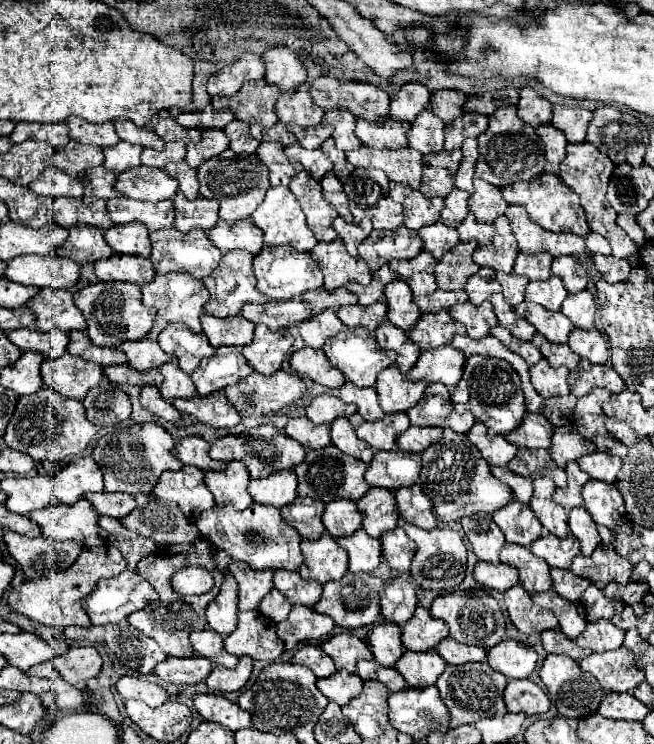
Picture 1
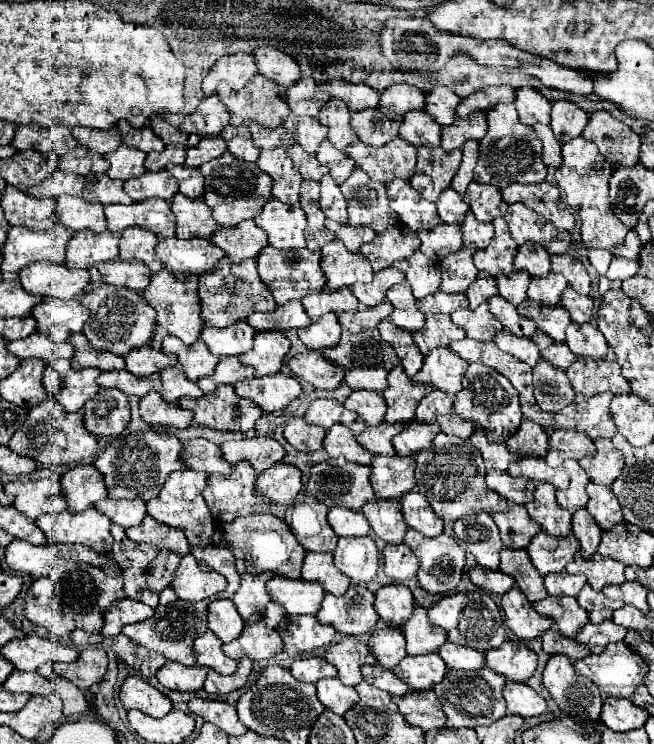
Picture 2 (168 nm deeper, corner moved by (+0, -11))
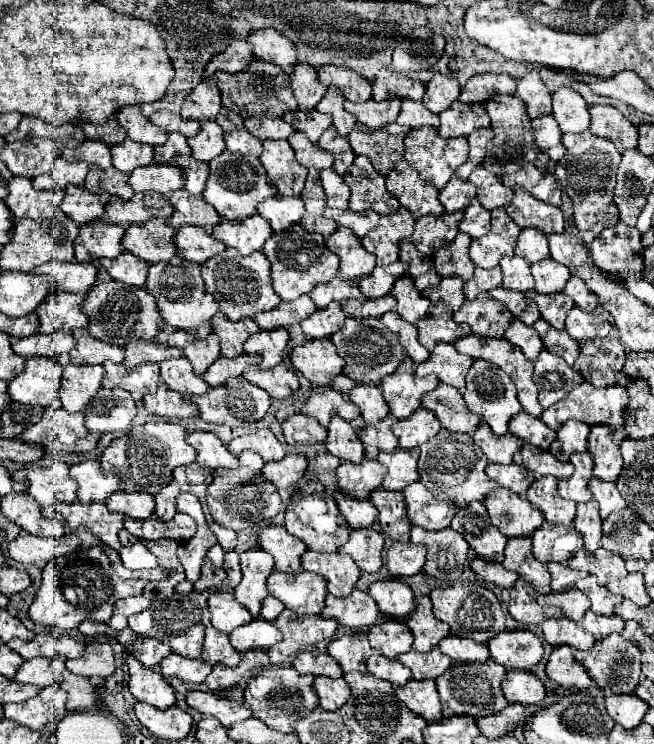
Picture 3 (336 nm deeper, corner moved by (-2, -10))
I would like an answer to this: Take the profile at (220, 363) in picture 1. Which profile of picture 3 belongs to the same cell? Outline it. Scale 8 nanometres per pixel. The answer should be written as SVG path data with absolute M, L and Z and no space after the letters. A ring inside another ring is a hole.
M242 354L238 358L216 358L216 362L212 362L212 366L202 374L204 382L212 388L216 386L224 386L224 382L232 376L242 376L242 372L250 366L250 364L258 364L260 358L256 356L248 356L248 354Z

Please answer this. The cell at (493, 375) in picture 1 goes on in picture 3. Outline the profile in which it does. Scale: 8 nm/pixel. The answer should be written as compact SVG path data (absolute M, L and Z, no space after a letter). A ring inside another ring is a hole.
M474 360L472 368L468 370L468 376L466 376L466 388L464 388L464 400L466 400L466 406L480 414L484 418L484 422L492 428L494 434L506 434L508 432L508 420L522 412L522 406L516 398L516 386L514 382L508 378L508 374L504 370L500 370L498 366L492 366L490 362L486 360Z

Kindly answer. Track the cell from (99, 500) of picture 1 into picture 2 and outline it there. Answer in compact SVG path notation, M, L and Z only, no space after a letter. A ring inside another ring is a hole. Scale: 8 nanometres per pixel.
M104 499L102 503L94 503L94 509L98 509L112 523L116 523L124 529L140 525L142 519L146 517L146 505L142 499L132 499L132 501L128 501L128 499L126 501Z

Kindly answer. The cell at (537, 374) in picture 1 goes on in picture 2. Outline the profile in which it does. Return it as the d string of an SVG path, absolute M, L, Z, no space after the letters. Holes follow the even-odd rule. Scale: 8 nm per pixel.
M540 359L532 375L534 375L534 397L542 411L558 413L562 407L574 401L574 391L564 371Z

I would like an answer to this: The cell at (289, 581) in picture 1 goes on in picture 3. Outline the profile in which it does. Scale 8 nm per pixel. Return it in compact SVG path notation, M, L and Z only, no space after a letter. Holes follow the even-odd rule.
M274 570L268 576L266 584L274 598L278 598L288 610L300 616L320 614L328 594L324 578L312 572L286 574L286 572Z

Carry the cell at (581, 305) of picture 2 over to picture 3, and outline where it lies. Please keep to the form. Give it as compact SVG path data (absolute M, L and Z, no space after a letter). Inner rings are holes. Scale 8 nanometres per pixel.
M570 276L568 284L564 286L564 294L568 294L578 308L586 310L586 312L592 312L596 306L598 306L598 298L596 294L576 276Z

